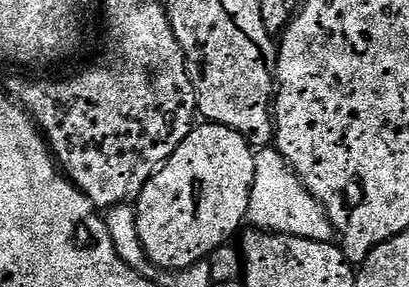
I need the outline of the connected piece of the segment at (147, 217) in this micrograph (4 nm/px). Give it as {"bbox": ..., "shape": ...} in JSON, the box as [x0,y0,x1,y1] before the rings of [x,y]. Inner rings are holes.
{"bbox":[135,122,255,270],"shape":[[[209,122],[199,123],[191,128],[190,133],[184,138],[184,142],[180,142],[180,146],[175,150],[165,164],[159,168],[158,172],[151,180],[142,187],[142,191],[136,197],[135,222],[139,228],[140,242],[146,251],[147,257],[150,259],[151,265],[159,270],[179,270],[186,267],[192,267],[197,260],[207,259],[209,253],[214,249],[223,247],[234,235],[239,235],[238,227],[248,220],[248,202],[252,194],[252,178],[254,177],[254,154],[255,149],[250,145],[241,134],[236,130],[232,130],[228,126],[220,126]]]}

